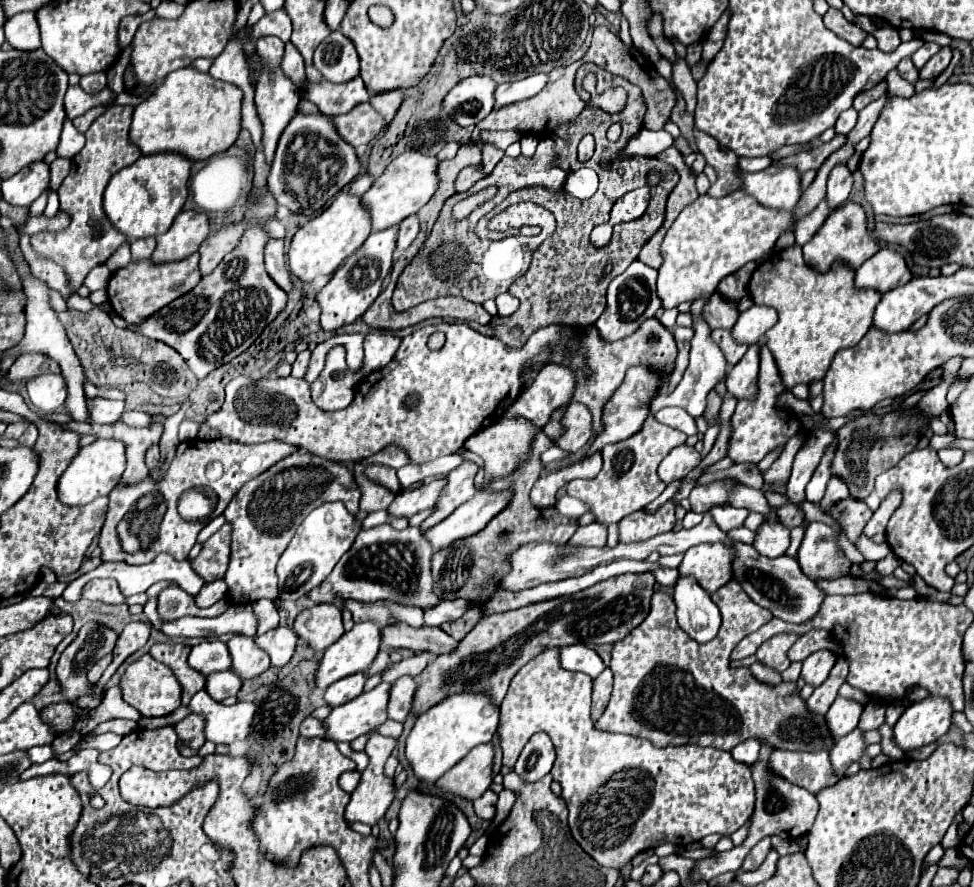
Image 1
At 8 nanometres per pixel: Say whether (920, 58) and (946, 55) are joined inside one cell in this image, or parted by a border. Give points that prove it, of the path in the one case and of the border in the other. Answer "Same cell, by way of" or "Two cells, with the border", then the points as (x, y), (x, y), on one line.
Two cells, with the border (919, 69), (922, 69), (930, 61), (930, 58), (932, 58), (932, 56), (935, 56), (937, 53), (939, 53), (941, 48)

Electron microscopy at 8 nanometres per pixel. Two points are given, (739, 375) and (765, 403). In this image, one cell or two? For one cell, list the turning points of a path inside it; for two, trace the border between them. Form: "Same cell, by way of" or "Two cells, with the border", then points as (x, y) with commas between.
Two cells, with the border (739, 401), (743, 399), (753, 400), (756, 397), (756, 394), (758, 393), (757, 381), (759, 374), (761, 342)

